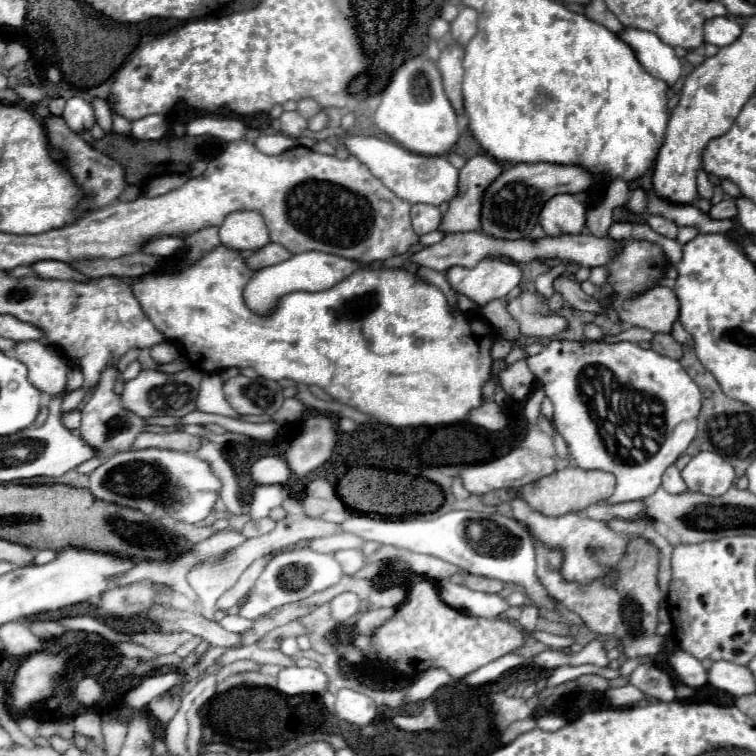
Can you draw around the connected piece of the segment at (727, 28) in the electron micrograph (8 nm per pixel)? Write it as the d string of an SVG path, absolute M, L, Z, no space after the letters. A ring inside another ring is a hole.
M714 17L704 25L704 41L716 47L734 43L742 33L742 27L732 17Z

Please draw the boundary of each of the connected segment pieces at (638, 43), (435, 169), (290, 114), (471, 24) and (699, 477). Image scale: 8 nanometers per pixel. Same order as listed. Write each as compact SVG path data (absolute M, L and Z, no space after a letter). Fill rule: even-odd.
M624 29L620 37L634 49L638 61L650 75L666 81L668 87L672 87L680 79L682 65L674 49L662 43L654 33L638 31L638 29Z
M346 137L346 147L352 155L356 155L388 189L392 189L400 199L408 201L410 205L426 203L426 205L442 205L450 203L460 193L458 169L450 165L446 157L426 157L410 153L408 149L400 147L394 141L378 139L378 137Z
M284 111L280 115L280 131L288 137L300 137L308 129L308 121L296 111Z
M464 7L460 11L460 15L450 23L452 39L460 45L466 45L476 33L476 19L478 19L478 13L470 7Z
M700 451L682 469L682 477L690 491L718 497L732 487L736 473L734 467L728 461L724 461L718 453Z

